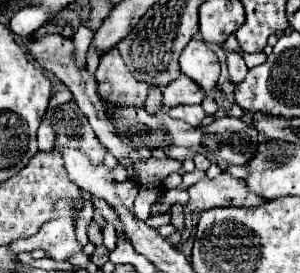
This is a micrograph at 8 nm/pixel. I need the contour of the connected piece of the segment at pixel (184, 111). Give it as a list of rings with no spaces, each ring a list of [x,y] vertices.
[[[177,105],[177,107],[169,109],[169,115],[173,119],[181,119],[181,121],[189,123],[191,127],[199,127],[205,119],[205,111],[201,105]]]

